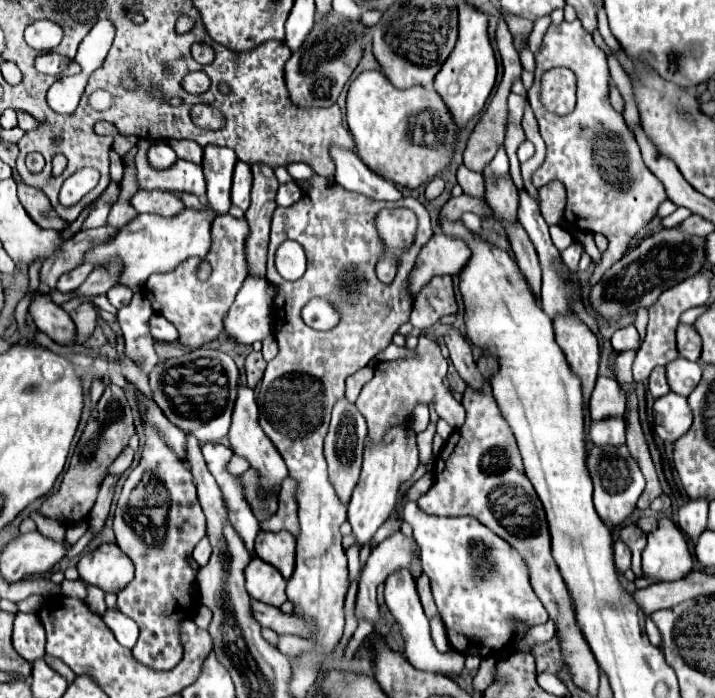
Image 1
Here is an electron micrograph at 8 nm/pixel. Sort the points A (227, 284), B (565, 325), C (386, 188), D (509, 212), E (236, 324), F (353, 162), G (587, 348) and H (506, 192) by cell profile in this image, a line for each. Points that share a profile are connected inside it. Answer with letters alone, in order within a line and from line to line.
A
B G
C F
D H
E

